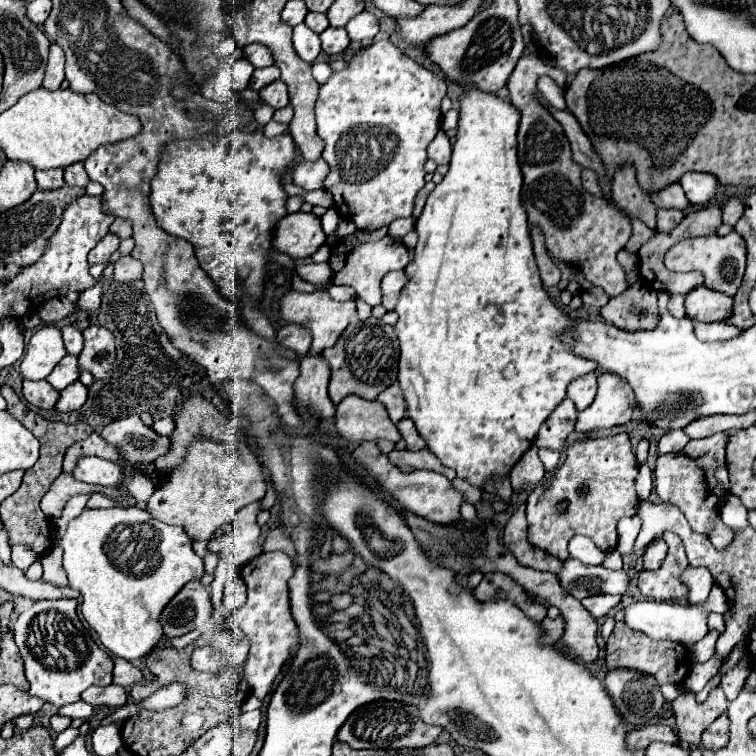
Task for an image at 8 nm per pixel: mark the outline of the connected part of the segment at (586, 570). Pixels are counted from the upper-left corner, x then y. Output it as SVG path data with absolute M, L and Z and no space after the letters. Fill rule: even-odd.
M568 558L558 572L560 586L582 600L592 594L624 594L628 586L628 574L624 570L606 570L604 566L584 566L574 558Z

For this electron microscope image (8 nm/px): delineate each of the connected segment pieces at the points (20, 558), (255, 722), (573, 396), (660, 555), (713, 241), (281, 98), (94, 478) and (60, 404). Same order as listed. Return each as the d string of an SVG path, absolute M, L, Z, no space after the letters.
M12 546L12 564L20 570L28 570L30 564L34 564L38 556L30 546Z
M252 710L252 712L244 712L238 718L238 728L248 728L248 730L258 730L260 726L260 710Z
M584 374L568 384L568 398L574 402L576 410L584 410L594 402L596 396L596 374Z
M662 538L650 542L646 552L644 552L644 568L646 570L658 570L662 560L666 558L666 550L668 550L668 546L666 546L666 542Z
M730 232L726 236L718 236L718 234L696 236L696 238L688 238L688 240L678 242L676 246L672 246L666 252L664 264L668 266L668 270L674 270L674 272L698 270L704 274L704 284L708 288L734 296L742 284L742 276L744 276L744 268L746 268L746 244L738 232Z
M276 80L260 90L260 98L276 110L284 108L284 106L288 106L288 88L282 80Z
M86 456L86 458L80 458L72 476L86 484L118 488L118 484L122 482L122 468L108 460L102 460L96 456Z
M76 380L72 386L68 386L68 388L64 388L60 392L60 398L58 398L58 402L56 402L54 408L58 412L78 410L86 402L86 396L88 396L88 388L80 380Z

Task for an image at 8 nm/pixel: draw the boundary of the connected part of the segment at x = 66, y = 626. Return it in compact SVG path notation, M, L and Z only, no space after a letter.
M42 600L22 612L14 622L14 640L20 648L30 682L30 694L44 698L54 706L64 706L80 700L80 694L94 686L112 684L114 660L98 648L90 632L76 616L76 600Z

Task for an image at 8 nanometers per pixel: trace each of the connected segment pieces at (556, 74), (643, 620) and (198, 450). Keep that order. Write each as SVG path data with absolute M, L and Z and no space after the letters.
M522 54L506 84L510 90L510 102L522 112L518 130L518 158L524 174L522 204L528 212L528 222L538 224L544 230L548 252L556 260L578 268L588 282L604 288L606 294L614 298L628 288L626 272L618 264L616 254L630 238L630 220L604 198L584 190L580 182L582 168L572 160L570 144L562 126L538 100L540 92L536 82L540 76L550 76L560 88L564 88L568 80L564 70L540 62L540 56Z
M712 586L708 600L702 604L644 600L644 602L636 602L636 604L630 604L628 608L624 608L624 614L626 614L624 620L630 628L640 630L654 640L674 640L680 644L694 644L708 634L708 614L710 612L724 614L726 610L728 610L728 600L726 600L724 590L720 590L720 586Z
M196 440L188 446L184 462L170 470L148 498L146 512L160 522L182 526L194 542L210 540L218 528L234 520L240 508L262 500L266 488L262 466L244 442Z

